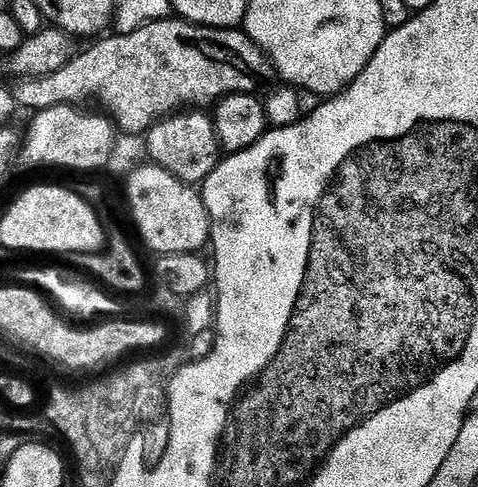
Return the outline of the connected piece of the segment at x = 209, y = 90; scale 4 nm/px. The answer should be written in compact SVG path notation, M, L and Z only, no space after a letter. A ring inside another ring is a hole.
M169 16L144 24L136 31L113 35L97 39L88 50L77 53L68 66L56 74L37 77L35 81L46 88L50 80L62 76L62 88L66 88L66 92L82 88L83 98L100 94L121 133L126 128L142 128L148 132L157 120L183 106L204 108L243 89L238 82L244 76L243 71L225 59L218 60L209 47L213 38L218 48L224 47L235 38L235 31L198 27L190 21ZM78 76L82 76L82 84L78 84Z

